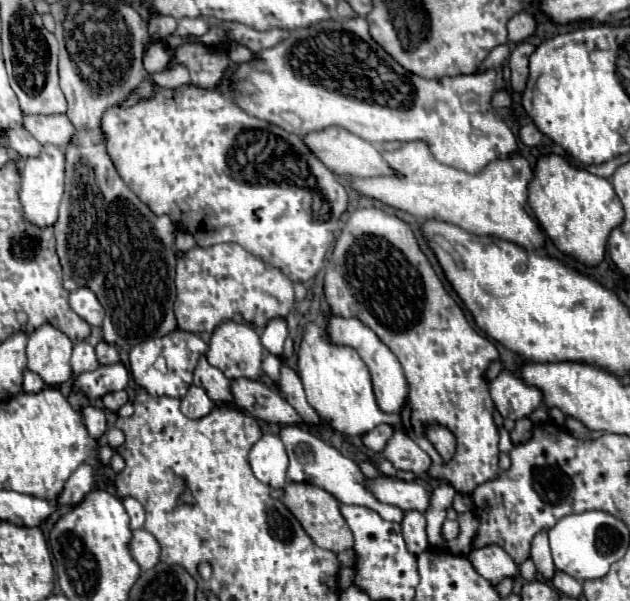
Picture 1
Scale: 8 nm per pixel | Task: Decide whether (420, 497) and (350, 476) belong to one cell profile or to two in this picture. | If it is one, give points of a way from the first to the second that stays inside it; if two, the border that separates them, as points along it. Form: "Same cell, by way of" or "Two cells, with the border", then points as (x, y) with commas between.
Two cells, with the border (365, 478), (365, 487), (370, 492), (373, 492), (373, 495), (379, 501), (382, 501), (384, 504), (397, 506), (404, 512)

